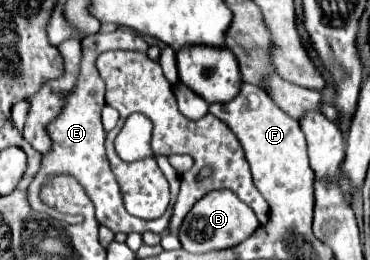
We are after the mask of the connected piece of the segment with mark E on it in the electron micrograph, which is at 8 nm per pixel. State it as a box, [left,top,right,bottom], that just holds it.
[30,31,180,233]

